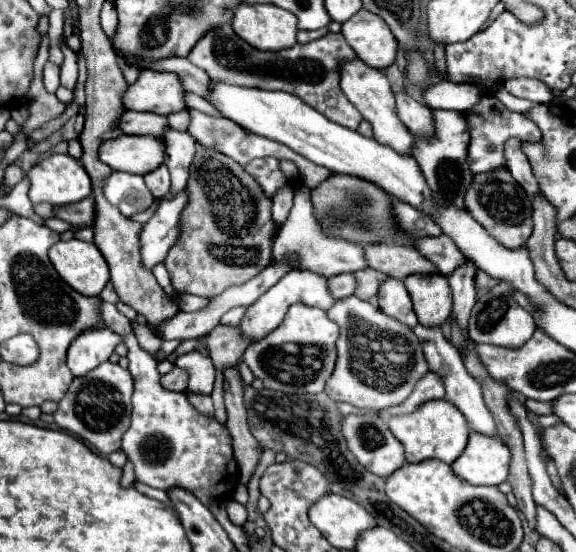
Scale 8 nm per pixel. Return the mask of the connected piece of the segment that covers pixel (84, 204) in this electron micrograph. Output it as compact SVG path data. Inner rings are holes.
M88 196L88 198L80 200L78 204L54 208L54 212L56 212L58 218L62 218L66 222L72 222L74 226L92 226L94 214L96 214L96 204L94 204L94 198Z

